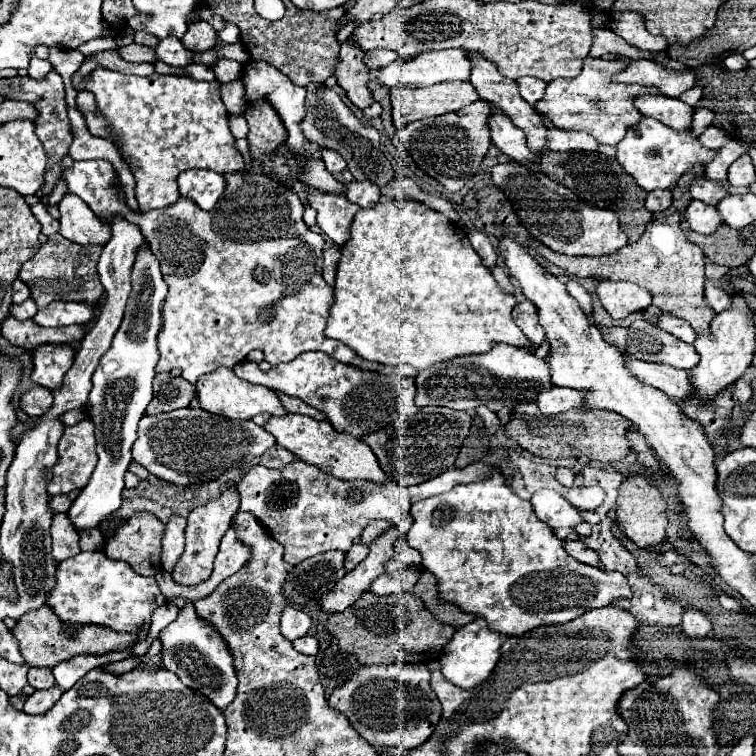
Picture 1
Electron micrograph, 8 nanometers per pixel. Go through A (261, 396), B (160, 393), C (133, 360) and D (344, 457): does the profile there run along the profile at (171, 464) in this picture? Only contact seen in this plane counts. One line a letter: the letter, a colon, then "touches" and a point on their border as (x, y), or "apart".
A: touches (221, 414)
B: touches (169, 411)
C: touches (136, 437)
D: touches (270, 434)

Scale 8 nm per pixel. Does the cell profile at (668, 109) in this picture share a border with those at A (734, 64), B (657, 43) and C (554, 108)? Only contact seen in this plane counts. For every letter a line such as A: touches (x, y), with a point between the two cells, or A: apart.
A: apart
B: apart
C: touches (639, 96)

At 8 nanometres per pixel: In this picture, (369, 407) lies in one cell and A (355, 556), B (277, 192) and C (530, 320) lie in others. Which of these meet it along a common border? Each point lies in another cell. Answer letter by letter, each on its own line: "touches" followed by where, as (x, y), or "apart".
A: apart
B: touches (332, 358)
C: apart

